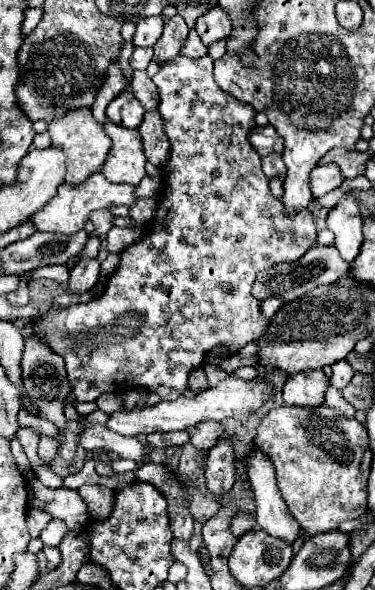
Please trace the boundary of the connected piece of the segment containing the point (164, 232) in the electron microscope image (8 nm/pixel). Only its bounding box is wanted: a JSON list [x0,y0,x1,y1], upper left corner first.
[31,56,317,402]

